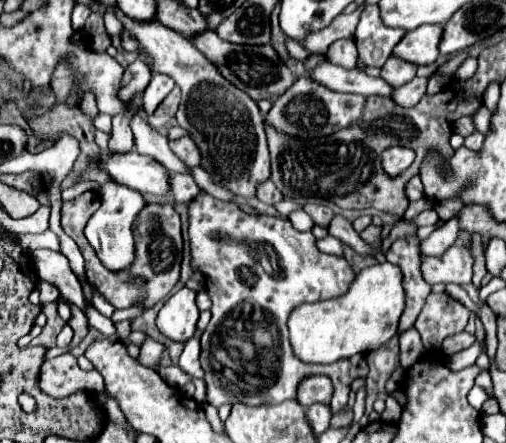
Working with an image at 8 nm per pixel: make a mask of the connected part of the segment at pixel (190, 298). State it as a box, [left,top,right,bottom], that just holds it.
[156,288,198,342]

